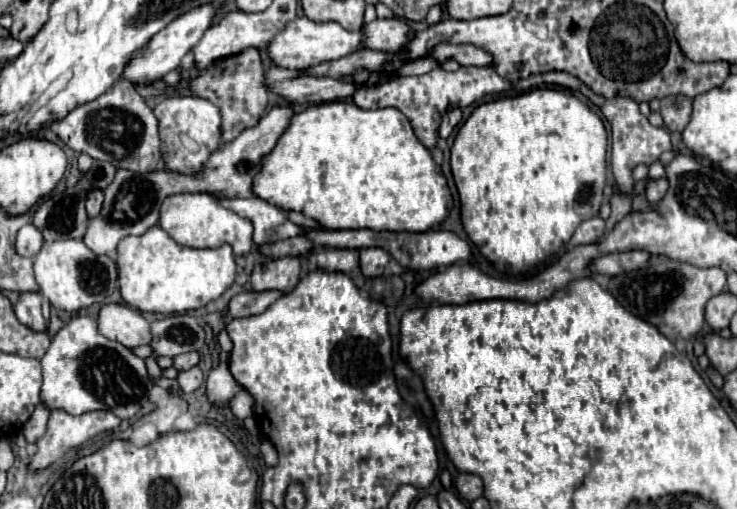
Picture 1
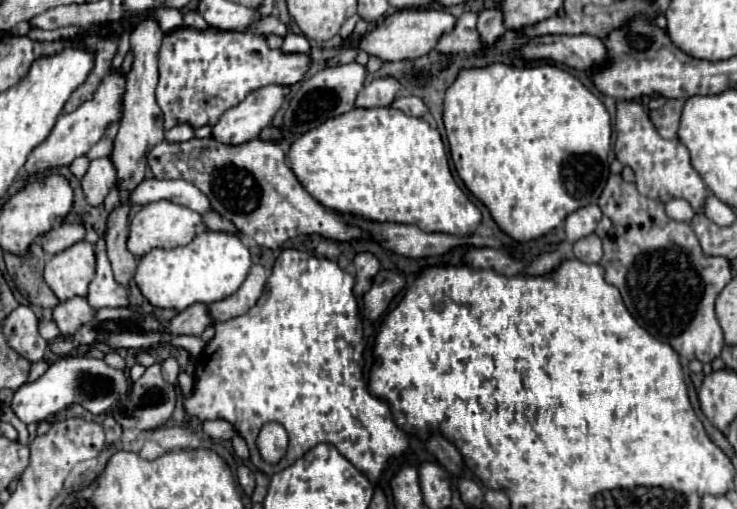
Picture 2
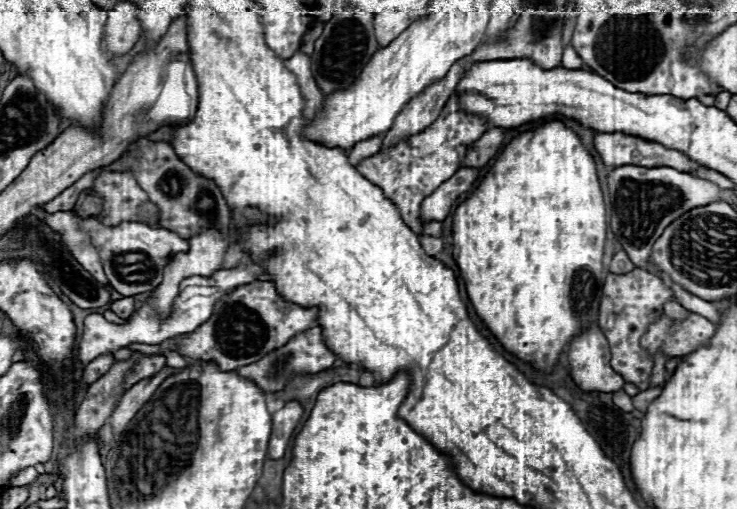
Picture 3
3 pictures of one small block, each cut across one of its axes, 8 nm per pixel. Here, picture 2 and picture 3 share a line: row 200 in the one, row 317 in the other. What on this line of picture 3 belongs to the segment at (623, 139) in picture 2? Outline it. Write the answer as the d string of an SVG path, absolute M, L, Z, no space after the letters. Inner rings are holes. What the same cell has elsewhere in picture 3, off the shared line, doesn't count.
M690 314L682 322L672 322L666 316L654 320L648 332L642 336L642 346L656 354L662 350L668 356L686 356L700 346L708 346L710 338L716 334L716 324L704 316Z

